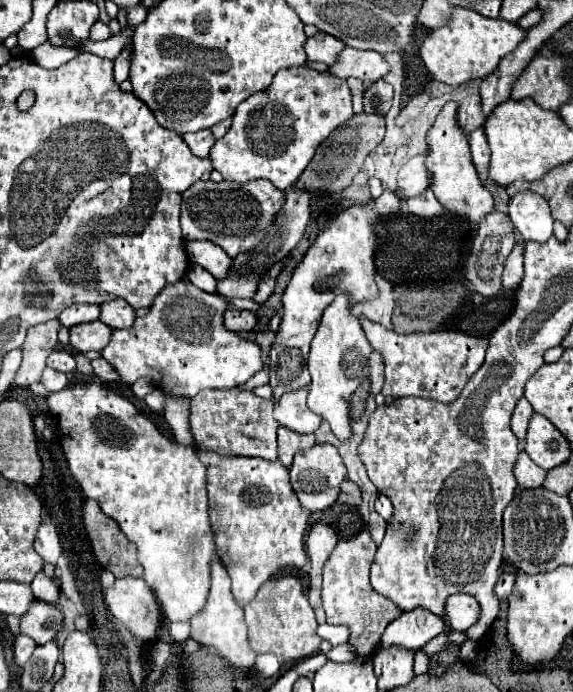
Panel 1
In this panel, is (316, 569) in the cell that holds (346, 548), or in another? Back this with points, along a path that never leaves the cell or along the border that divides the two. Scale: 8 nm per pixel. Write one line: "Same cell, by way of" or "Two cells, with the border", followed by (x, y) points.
Two cells, with the border (326, 623), (325, 609), (322, 605), (322, 575), (323, 568), (335, 546)

